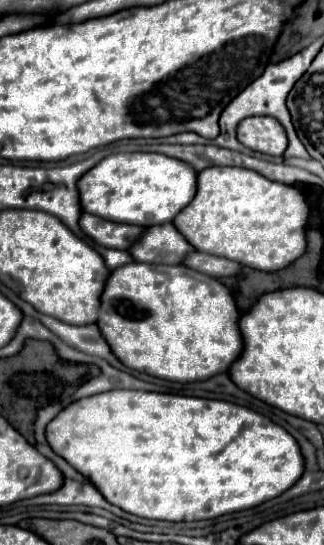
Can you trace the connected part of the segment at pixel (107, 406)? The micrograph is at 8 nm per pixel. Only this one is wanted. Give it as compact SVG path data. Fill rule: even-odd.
M109 390L101 394L93 394L81 400L71 402L65 406L45 428L45 438L55 454L59 454L63 460L67 460L79 474L89 478L95 488L103 494L103 498L121 510L151 518L151 520L169 520L169 522L181 522L181 520L205 520L205 518L217 518L223 514L239 512L245 508L259 506L279 494L283 494L287 488L291 488L303 474L303 456L299 450L299 444L295 438L283 430L281 426L273 424L263 414L257 414L245 406L237 406L233 402L225 400L207 400L207 398L193 398L193 396L179 396L179 394L161 394L161 392L145 392L145 390Z

